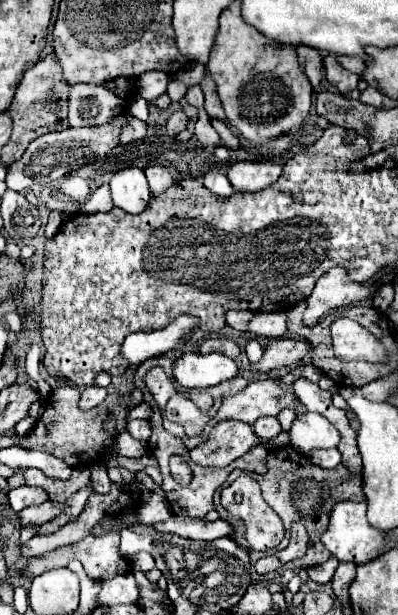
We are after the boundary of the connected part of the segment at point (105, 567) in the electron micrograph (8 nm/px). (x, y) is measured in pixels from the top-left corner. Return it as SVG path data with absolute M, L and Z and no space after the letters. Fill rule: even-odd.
M108 531L108 533L104 533L104 535L88 535L86 539L74 543L74 545L60 547L60 549L56 549L56 551L50 551L50 553L46 553L46 555L42 555L42 557L32 559L32 561L26 565L24 573L26 573L28 577L36 577L36 575L40 575L40 573L44 573L44 571L50 571L52 567L66 567L66 563L68 563L70 559L78 559L78 561L84 565L84 571L86 571L86 575L88 575L90 579L94 579L94 581L106 581L106 579L112 579L112 577L116 577L116 575L122 575L122 573L130 573L130 571L132 571L130 561L122 557L118 545L120 545L120 535L118 535L116 531Z

